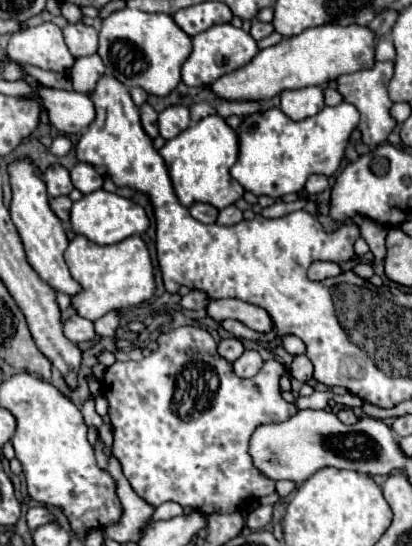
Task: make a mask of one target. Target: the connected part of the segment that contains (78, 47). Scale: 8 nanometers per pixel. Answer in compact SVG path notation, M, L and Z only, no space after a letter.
M68 23L64 27L64 39L74 57L94 55L98 49L98 31L84 23Z

